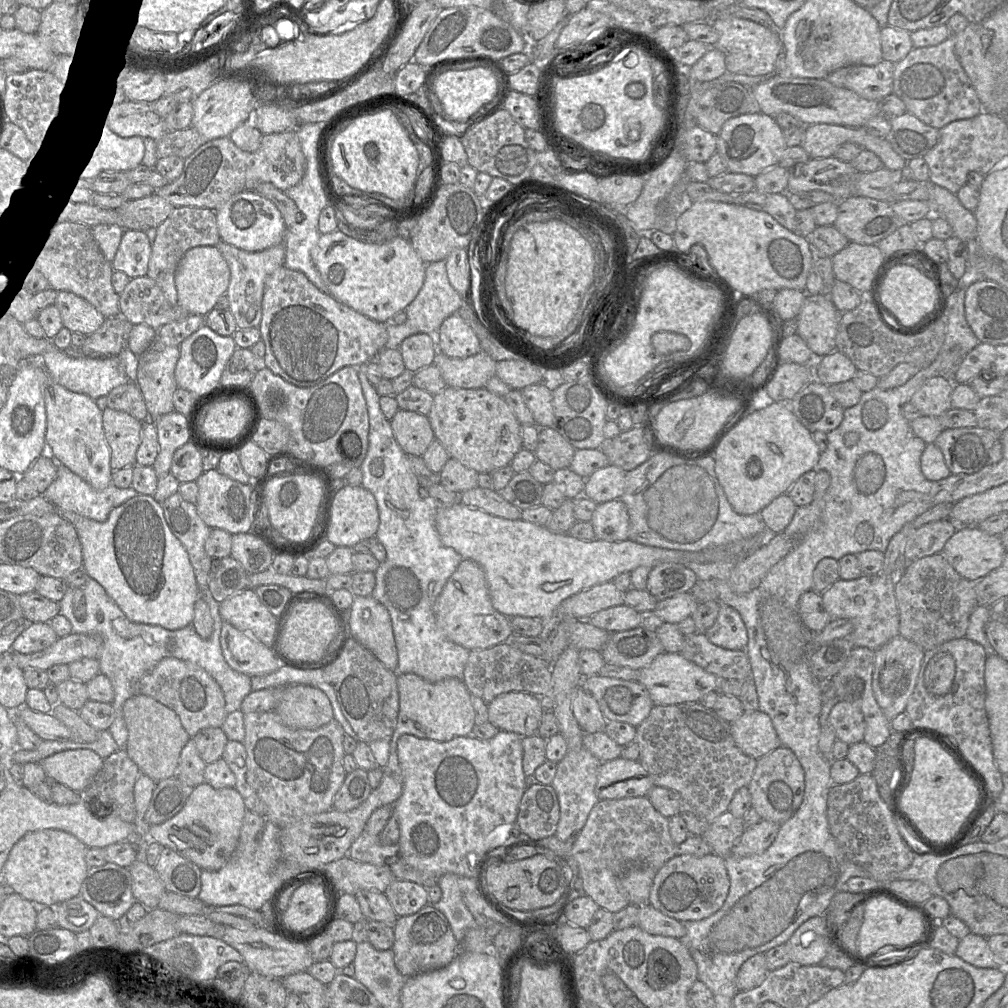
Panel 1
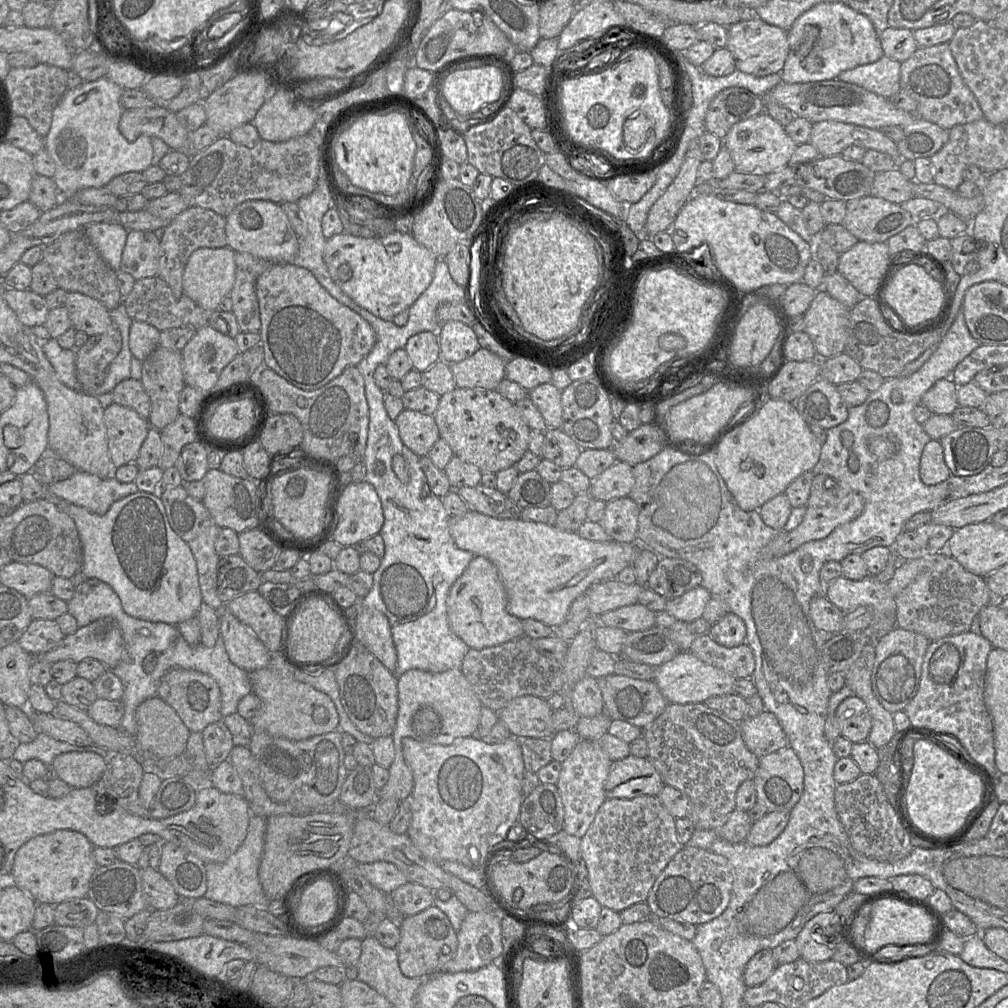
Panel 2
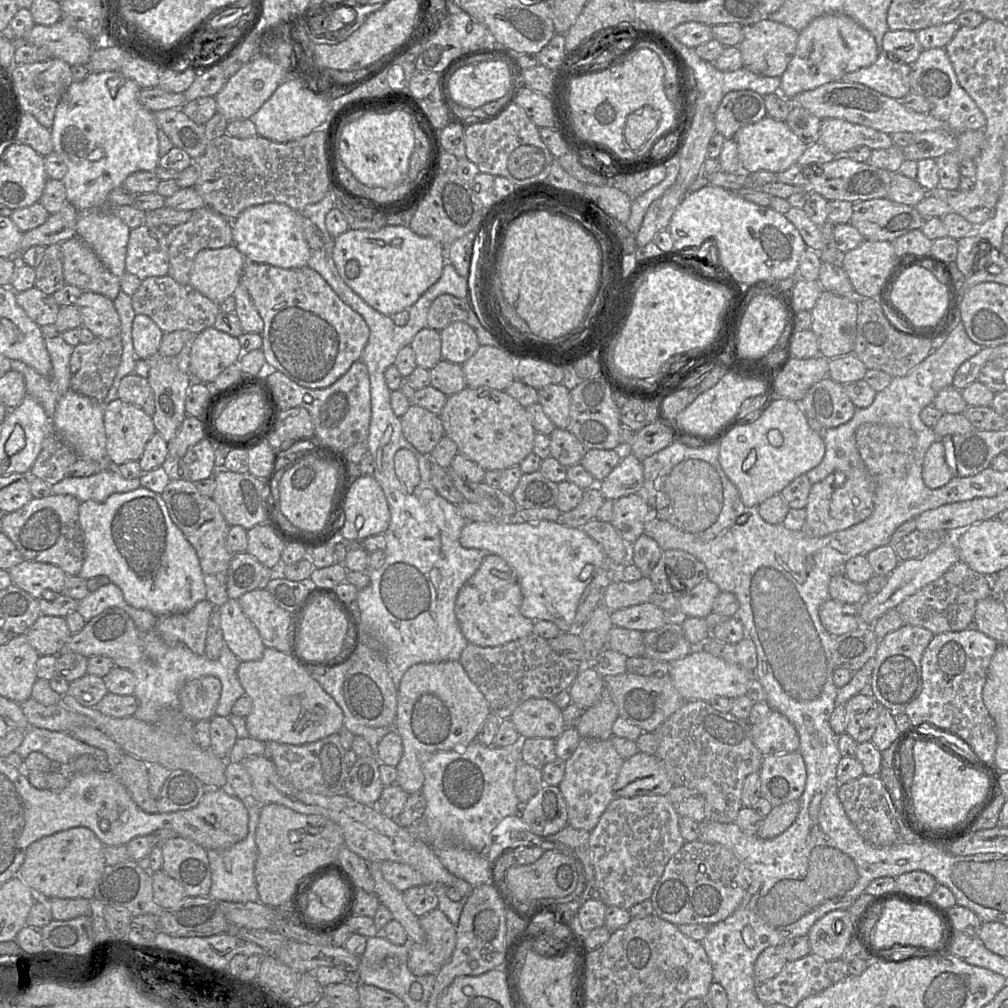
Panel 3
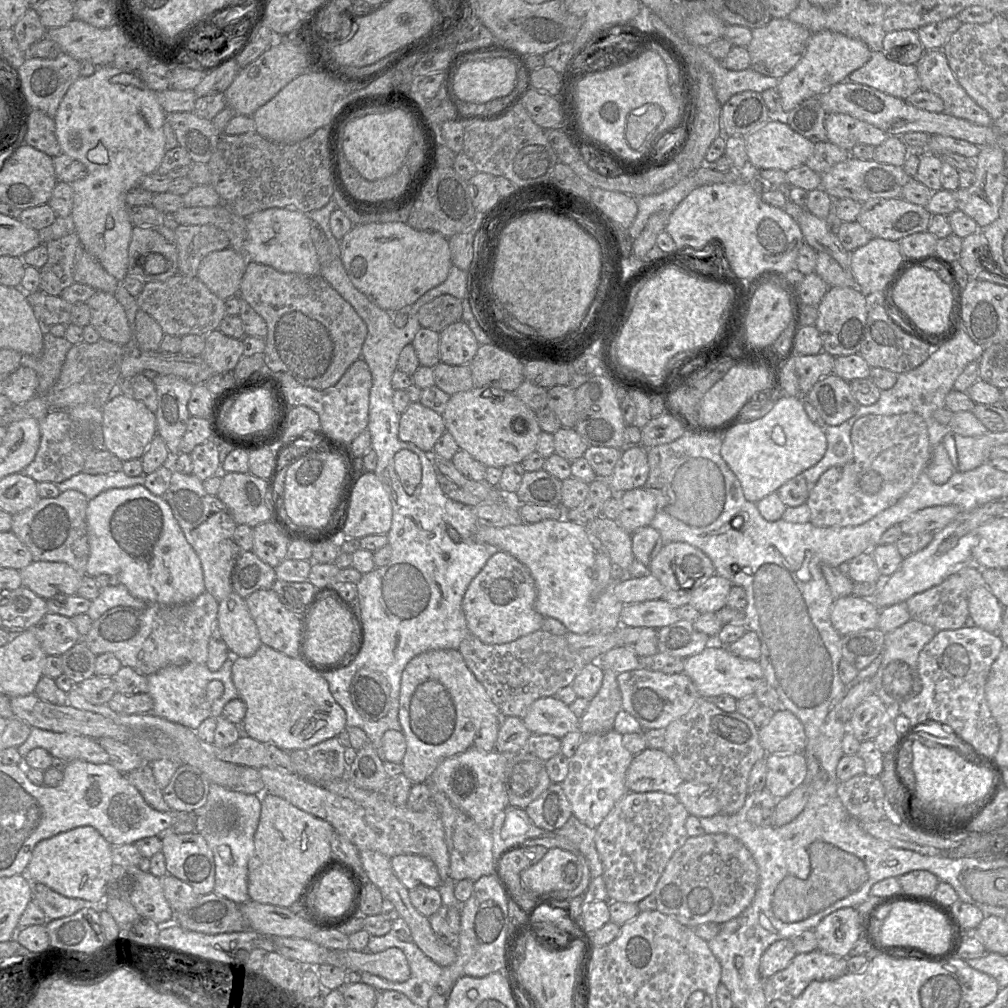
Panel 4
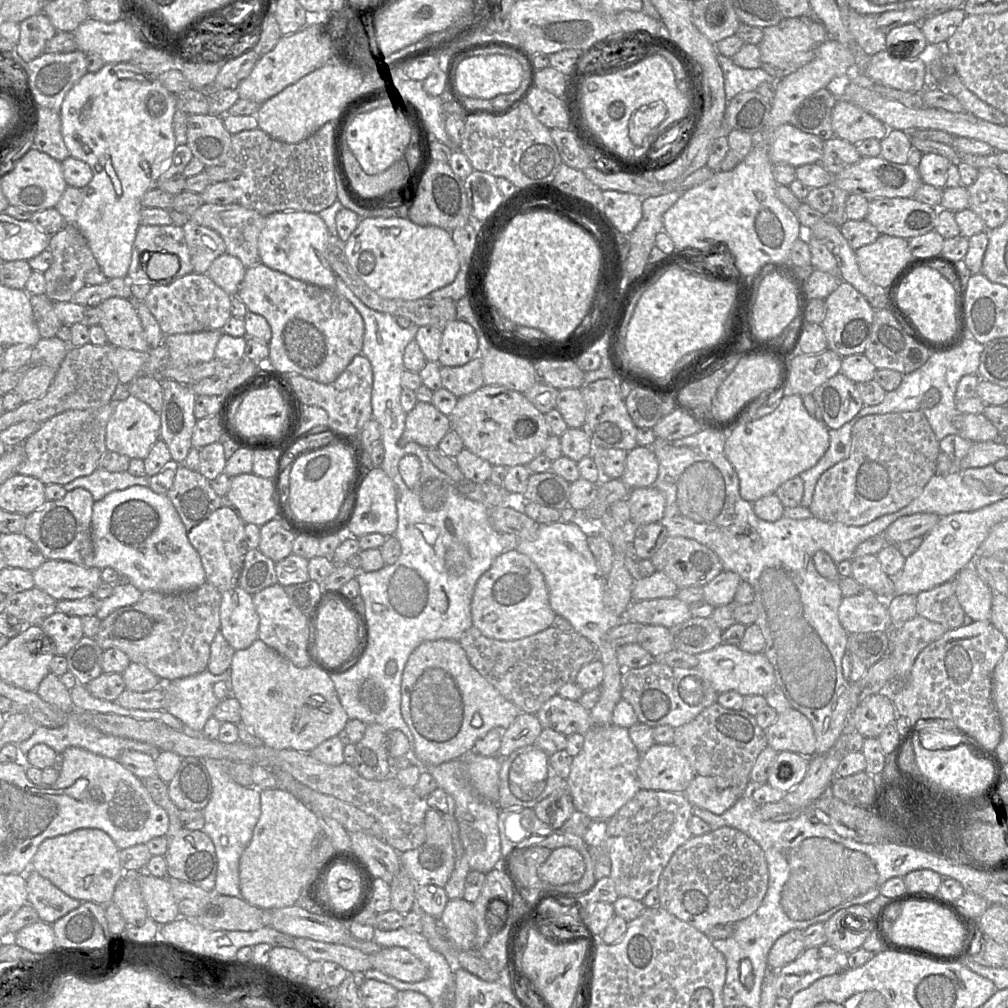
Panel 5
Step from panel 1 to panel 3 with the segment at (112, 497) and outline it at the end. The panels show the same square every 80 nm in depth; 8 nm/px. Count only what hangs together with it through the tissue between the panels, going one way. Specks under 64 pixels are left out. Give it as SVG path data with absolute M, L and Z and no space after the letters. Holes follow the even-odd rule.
M107 469L91 476L65 477L51 485L52 495L72 495L80 502L104 502L113 493L141 487L139 478L125 479L117 469Z

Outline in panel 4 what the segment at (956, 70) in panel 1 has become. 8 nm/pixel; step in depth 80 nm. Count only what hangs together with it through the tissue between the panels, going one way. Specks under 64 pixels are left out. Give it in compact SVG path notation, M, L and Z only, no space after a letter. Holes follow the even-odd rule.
M928 50L915 64L921 88L939 96L944 102L944 113L956 118L968 120L980 126L991 126L992 119L988 112L979 106L965 91L952 72L942 50Z

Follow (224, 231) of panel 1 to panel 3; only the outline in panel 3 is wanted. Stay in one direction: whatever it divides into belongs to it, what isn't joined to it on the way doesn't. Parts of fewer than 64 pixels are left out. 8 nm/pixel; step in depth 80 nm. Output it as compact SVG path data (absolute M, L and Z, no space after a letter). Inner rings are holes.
M269 202L254 205L243 210L231 220L234 245L248 262L269 264L284 269L308 265L310 248L304 236L302 215L291 207Z

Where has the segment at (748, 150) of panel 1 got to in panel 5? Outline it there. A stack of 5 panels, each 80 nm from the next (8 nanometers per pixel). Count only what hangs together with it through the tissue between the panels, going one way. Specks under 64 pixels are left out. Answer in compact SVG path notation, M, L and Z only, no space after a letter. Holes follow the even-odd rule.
M790 123L782 124L771 132L769 159L773 164L787 163L796 168L819 163L822 151L822 139Z

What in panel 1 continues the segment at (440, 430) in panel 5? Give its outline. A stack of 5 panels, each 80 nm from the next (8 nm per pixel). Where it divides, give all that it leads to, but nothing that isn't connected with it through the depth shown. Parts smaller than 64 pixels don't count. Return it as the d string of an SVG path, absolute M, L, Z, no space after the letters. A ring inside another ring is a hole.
M399 409L390 422L397 443L408 455L423 456L435 440L426 415Z

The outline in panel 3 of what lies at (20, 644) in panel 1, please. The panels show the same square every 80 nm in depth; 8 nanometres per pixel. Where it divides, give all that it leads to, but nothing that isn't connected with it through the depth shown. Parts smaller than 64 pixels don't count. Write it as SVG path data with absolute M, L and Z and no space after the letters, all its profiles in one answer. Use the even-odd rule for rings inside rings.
M41 615L24 633L40 656L58 655L70 639L65 617Z

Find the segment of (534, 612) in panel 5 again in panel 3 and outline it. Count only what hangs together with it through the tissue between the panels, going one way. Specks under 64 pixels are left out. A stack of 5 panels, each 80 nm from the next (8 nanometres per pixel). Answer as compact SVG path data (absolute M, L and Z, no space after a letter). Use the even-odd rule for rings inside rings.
M489 554L460 588L455 604L455 614L460 629L469 643L481 647L495 647L533 633L534 621L523 616L520 611L522 601L523 596L515 570L499 555Z

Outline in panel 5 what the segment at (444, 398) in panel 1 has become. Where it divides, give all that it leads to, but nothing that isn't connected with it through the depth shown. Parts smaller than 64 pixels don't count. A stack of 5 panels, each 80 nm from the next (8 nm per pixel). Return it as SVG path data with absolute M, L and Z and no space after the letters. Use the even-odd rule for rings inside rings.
M484 385L459 397L448 417L464 447L492 466L527 465L543 454L548 437L553 435L544 414L523 393L499 385Z

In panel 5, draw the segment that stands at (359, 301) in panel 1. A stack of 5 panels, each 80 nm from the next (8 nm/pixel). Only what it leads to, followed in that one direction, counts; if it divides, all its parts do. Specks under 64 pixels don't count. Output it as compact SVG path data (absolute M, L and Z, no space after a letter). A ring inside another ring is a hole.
M366 218L344 244L355 274L386 299L416 300L451 284L460 270L460 259L451 232L436 226L419 226L408 218Z

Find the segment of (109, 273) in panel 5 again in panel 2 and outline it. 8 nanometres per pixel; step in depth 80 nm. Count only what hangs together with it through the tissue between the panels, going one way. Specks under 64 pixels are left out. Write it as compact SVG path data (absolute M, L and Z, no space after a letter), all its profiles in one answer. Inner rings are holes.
M102 77L67 90L53 110L50 130L45 136L44 148L53 159L56 170L53 176L61 198L72 198L79 190L87 187L102 188L121 174L143 172L152 165L153 148L151 137L141 134L134 141L127 140L119 131L118 124L125 110L120 102L123 88ZM92 222L84 227L84 233L108 266L119 272L128 230L119 223Z

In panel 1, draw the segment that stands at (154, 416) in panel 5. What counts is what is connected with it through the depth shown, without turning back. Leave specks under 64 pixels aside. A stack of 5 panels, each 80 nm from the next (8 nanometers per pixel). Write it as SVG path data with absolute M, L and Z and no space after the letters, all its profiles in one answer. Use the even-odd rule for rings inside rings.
M106 408L102 426L110 448L112 471L136 465L136 452L141 442L142 422L131 415Z

